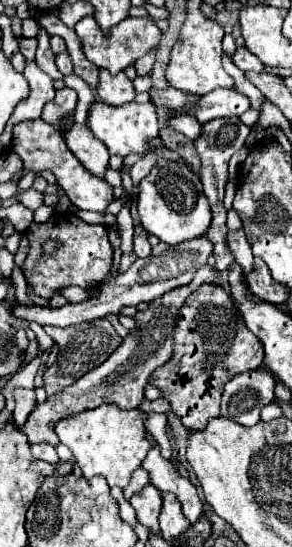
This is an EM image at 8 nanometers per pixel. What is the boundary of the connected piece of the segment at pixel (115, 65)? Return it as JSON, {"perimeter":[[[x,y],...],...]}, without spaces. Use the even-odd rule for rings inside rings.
{"perimeter":[[[85,16],[77,22],[75,32],[79,36],[79,40],[83,42],[83,52],[85,56],[99,68],[107,68],[111,74],[117,74],[119,70],[125,70],[127,66],[135,64],[137,58],[141,58],[143,54],[147,54],[149,50],[153,50],[161,38],[161,30],[145,18],[125,18],[123,22],[119,22],[113,30],[111,36],[105,36],[99,28],[99,24],[91,18]]]}

